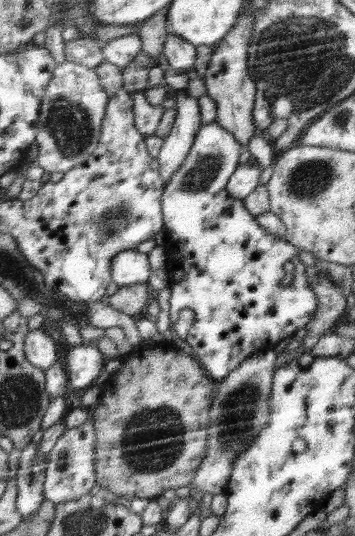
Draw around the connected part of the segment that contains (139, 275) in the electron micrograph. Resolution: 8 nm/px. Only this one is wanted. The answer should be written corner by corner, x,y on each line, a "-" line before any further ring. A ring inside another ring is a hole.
137,249
121,252
112,263
112,276
120,287
147,284
154,274
149,253

